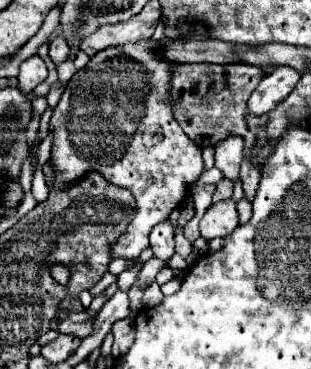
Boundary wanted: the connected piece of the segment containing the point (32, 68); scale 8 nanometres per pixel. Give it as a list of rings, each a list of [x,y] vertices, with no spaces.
[[[33,55],[27,61],[23,61],[17,79],[19,79],[21,93],[29,95],[39,83],[43,83],[47,79],[47,67],[45,67],[43,59],[39,55]]]

